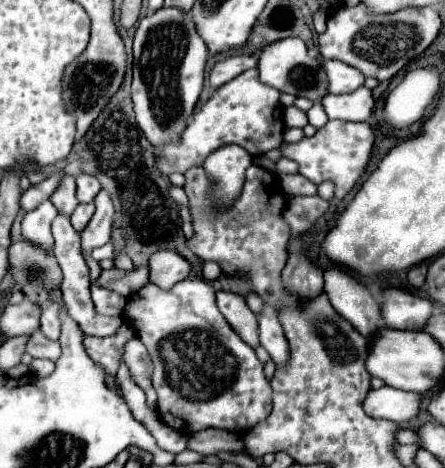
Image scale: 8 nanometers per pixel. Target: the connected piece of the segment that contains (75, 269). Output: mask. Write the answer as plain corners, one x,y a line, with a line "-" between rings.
59,214
53,222
53,238
55,238
55,256
59,260
59,266
63,270
63,284
61,284
61,298
67,308
67,314
79,324
79,328
87,336
111,336
117,334
119,326
123,324
121,318
109,318
109,316
99,316
93,308
91,302
91,292
89,292
89,268
83,260
81,252
81,236
77,230
73,230
69,216

